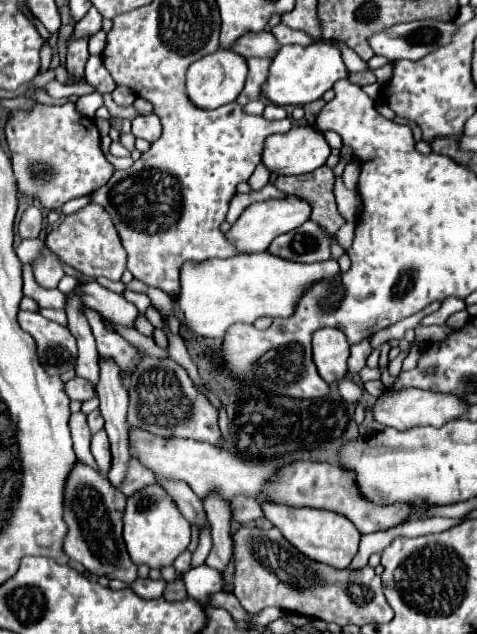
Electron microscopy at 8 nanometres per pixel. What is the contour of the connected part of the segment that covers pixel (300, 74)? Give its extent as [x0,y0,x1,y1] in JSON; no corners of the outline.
[263,41,349,105]

